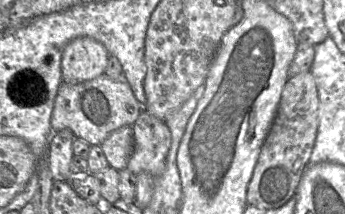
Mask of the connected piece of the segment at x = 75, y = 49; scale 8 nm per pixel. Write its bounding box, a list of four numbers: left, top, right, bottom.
[61,37,109,84]

